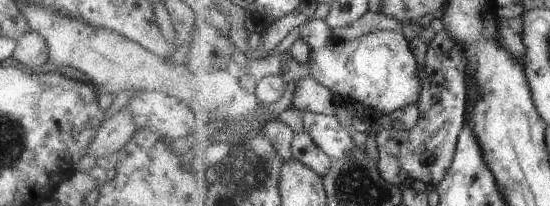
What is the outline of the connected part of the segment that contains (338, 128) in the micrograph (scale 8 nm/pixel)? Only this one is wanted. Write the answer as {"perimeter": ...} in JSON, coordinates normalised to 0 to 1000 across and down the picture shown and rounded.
{"perimeter":[[[547,544],[553,621],[571,670],[571,689],[609,777],[622,777],[647,699],[636,660],[633,621],[609,558],[571,553]]]}

